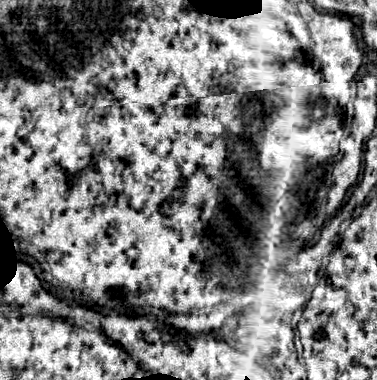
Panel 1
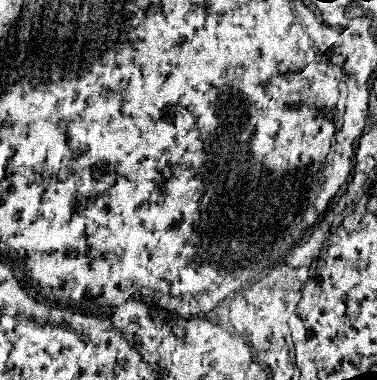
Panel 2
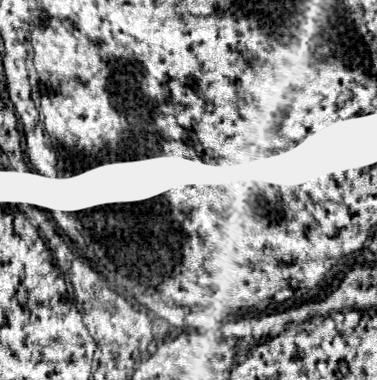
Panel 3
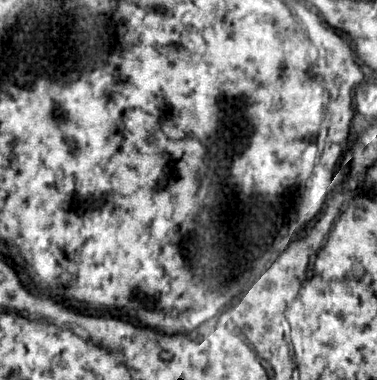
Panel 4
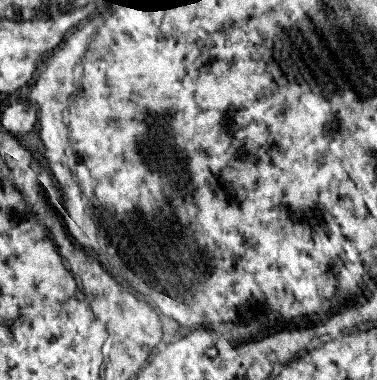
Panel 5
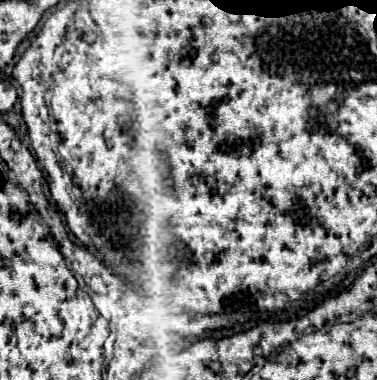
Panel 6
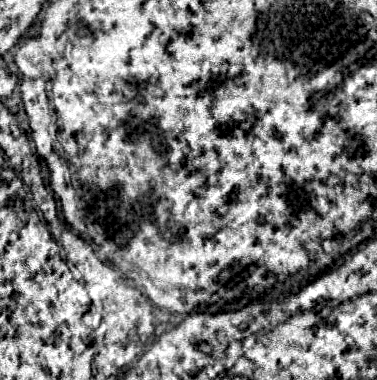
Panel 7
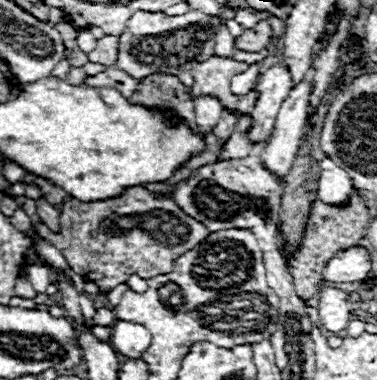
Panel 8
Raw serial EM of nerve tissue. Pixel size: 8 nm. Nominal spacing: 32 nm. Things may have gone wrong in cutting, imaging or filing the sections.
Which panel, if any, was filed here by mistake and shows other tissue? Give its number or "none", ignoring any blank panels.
8

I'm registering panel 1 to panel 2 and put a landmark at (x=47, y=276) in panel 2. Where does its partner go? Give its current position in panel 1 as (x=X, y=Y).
(x=68, y=272)

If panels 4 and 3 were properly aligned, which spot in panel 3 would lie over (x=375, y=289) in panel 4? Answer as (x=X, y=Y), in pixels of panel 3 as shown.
(x=6, y=316)

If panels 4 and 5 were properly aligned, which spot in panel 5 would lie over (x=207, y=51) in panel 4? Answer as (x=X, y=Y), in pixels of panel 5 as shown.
(x=182, y=68)

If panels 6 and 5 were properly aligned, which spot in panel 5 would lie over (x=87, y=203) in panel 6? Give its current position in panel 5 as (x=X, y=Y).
(x=106, y=224)

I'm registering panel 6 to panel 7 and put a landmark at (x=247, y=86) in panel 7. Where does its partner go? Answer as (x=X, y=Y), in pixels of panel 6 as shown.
(x=250, y=105)

